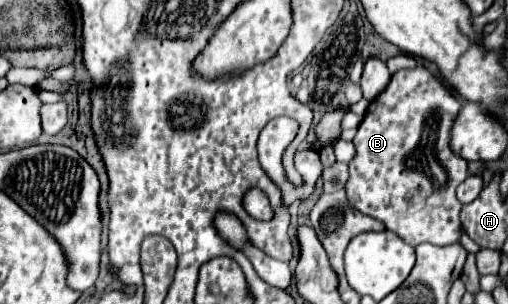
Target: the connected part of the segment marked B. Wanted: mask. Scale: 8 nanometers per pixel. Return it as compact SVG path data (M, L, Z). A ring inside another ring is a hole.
M425 67L401 69L397 71L385 91L371 101L367 107L365 119L359 125L357 137L353 139L357 147L357 155L349 163L349 179L345 185L349 203L361 211L363 215L371 215L385 223L385 227L397 233L405 243L433 243L433 245L451 245L459 241L461 221L459 211L461 203L455 197L457 185L467 177L467 161L453 155L449 147L451 127L455 117L459 115L459 99L453 91L443 85L433 73ZM423 123L425 123L425 171L423 171Z

